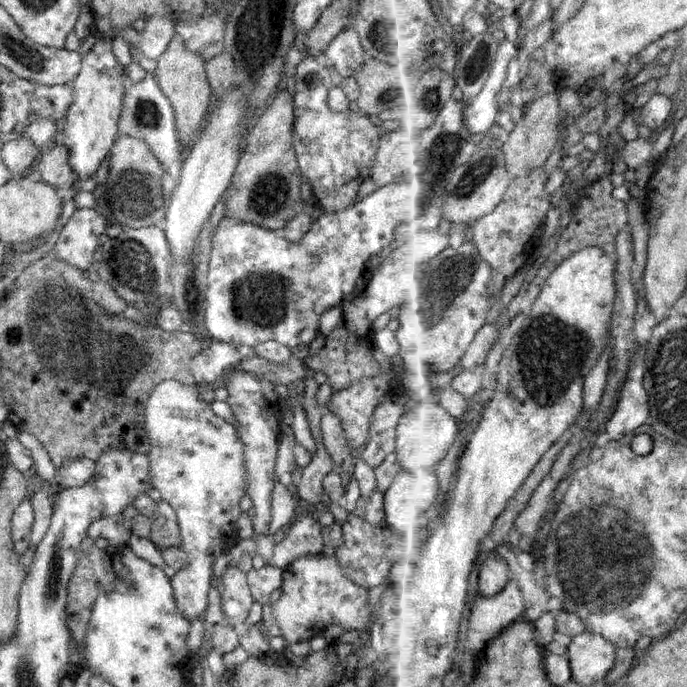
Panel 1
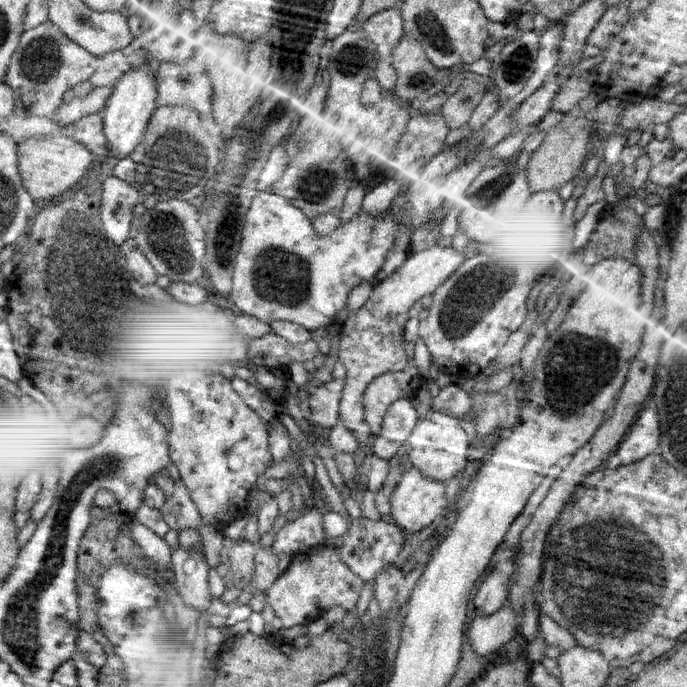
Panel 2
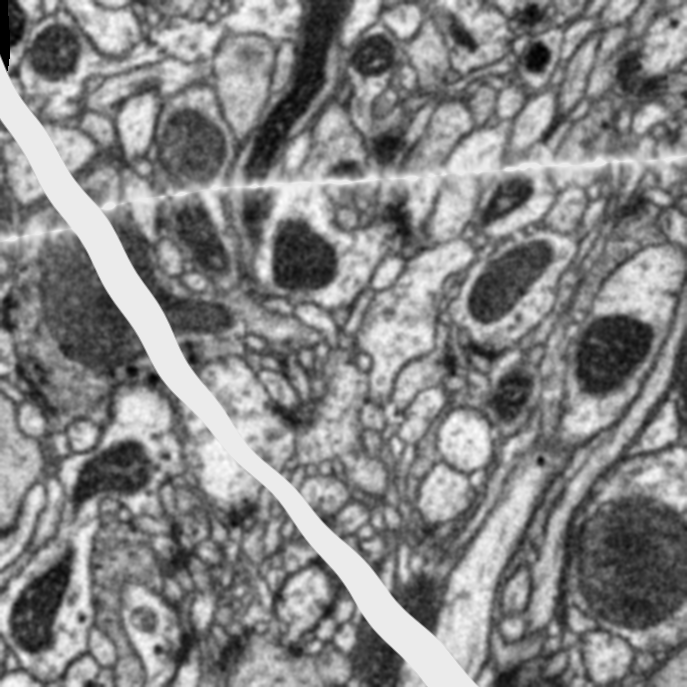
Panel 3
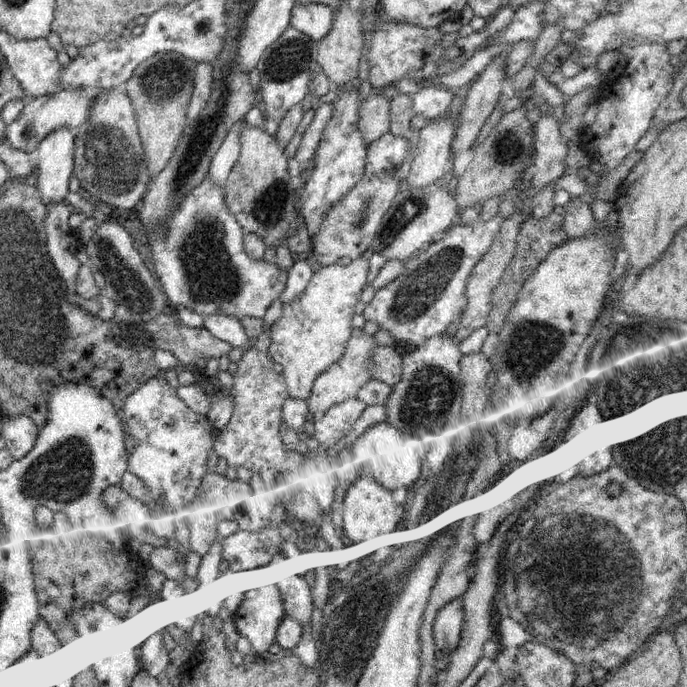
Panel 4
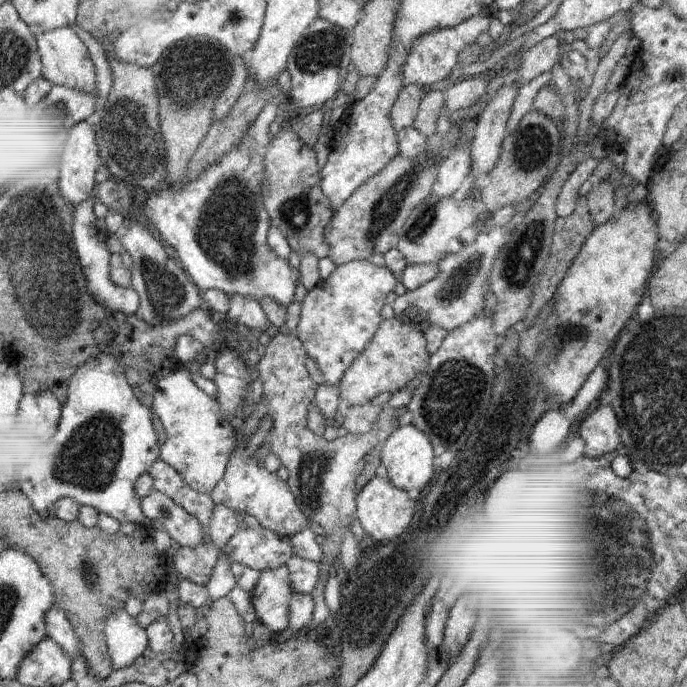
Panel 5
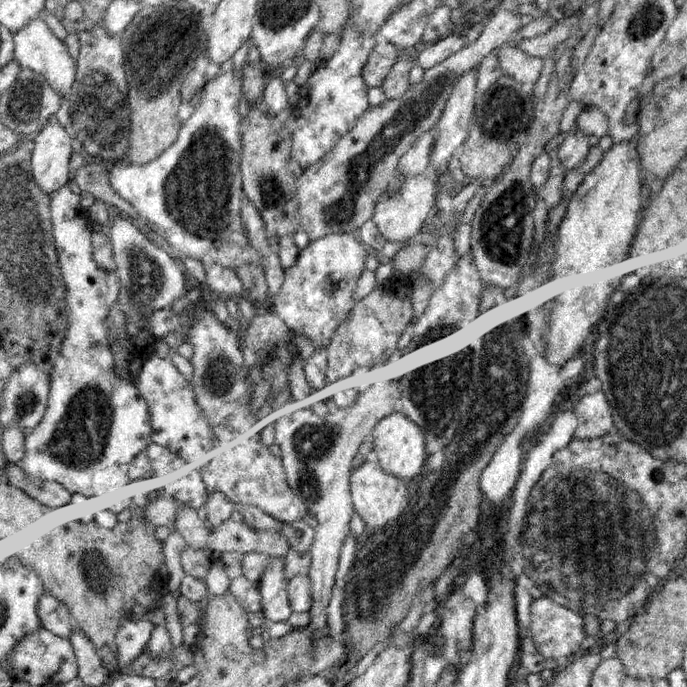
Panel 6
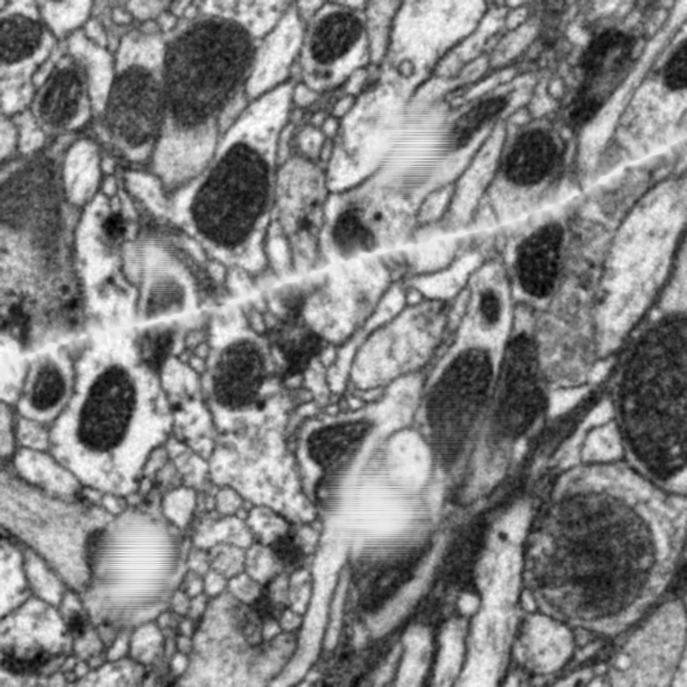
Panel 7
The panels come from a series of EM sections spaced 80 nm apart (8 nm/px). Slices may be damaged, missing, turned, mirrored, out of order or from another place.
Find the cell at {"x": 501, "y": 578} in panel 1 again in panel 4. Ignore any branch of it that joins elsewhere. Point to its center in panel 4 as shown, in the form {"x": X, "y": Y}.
{"x": 449, "y": 625}

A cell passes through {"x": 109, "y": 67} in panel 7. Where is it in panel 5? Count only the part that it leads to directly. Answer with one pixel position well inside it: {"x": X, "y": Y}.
{"x": 66, "y": 61}

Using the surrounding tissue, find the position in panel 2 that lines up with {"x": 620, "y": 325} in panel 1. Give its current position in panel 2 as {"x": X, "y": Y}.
{"x": 644, "y": 347}

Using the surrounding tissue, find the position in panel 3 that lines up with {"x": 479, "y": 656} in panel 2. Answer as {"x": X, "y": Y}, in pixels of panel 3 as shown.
{"x": 510, "y": 641}

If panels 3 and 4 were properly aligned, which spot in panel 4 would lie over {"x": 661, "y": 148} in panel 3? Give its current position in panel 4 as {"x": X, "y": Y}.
{"x": 580, "y": 146}

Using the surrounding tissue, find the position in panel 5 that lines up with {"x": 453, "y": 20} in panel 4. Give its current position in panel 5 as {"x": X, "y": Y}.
{"x": 482, "y": 14}

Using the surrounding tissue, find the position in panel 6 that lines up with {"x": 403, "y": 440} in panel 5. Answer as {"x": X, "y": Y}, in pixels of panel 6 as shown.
{"x": 396, "y": 421}

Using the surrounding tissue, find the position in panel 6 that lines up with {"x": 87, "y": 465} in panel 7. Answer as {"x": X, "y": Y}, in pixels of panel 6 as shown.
{"x": 72, "y": 472}

